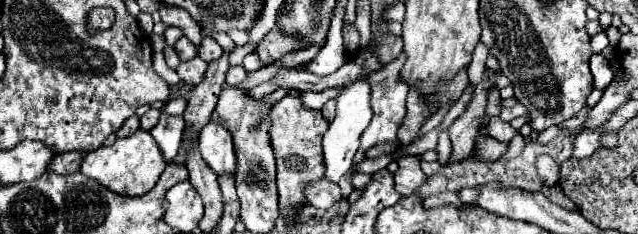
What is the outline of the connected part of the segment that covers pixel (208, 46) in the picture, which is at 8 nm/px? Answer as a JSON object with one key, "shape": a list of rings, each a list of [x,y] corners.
{"shape":[[[204,37],[202,45],[200,45],[200,49],[198,49],[198,55],[200,55],[206,63],[220,59],[220,57],[222,57],[222,53],[224,53],[224,51],[222,51],[222,47],[220,47],[212,37]]]}

